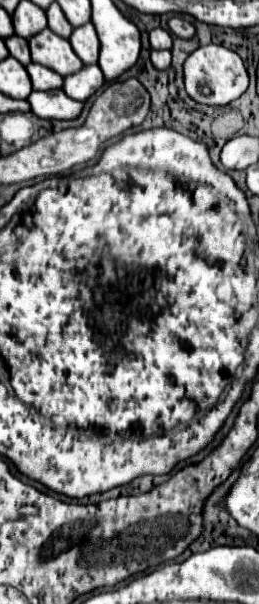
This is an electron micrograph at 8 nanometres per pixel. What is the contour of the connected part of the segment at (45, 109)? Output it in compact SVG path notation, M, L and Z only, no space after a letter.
M62 89L32 91L28 103L32 113L42 119L76 119L82 111L82 103L70 99Z

